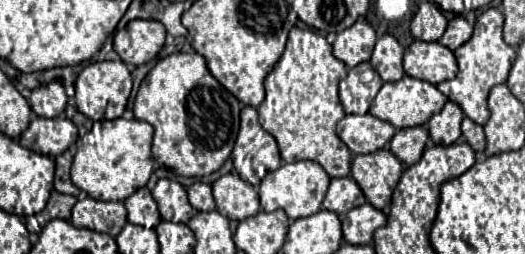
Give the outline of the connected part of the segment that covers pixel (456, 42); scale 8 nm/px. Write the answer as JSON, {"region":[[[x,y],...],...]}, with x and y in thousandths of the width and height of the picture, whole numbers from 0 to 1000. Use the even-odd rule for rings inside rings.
{"region":[[[869,63],[853,87],[853,110],[846,126],[846,142],[834,157],[842,181],[857,189],[857,197],[869,197],[872,181],[880,181],[888,157],[895,157],[899,142],[899,102],[880,71],[880,63]]]}

